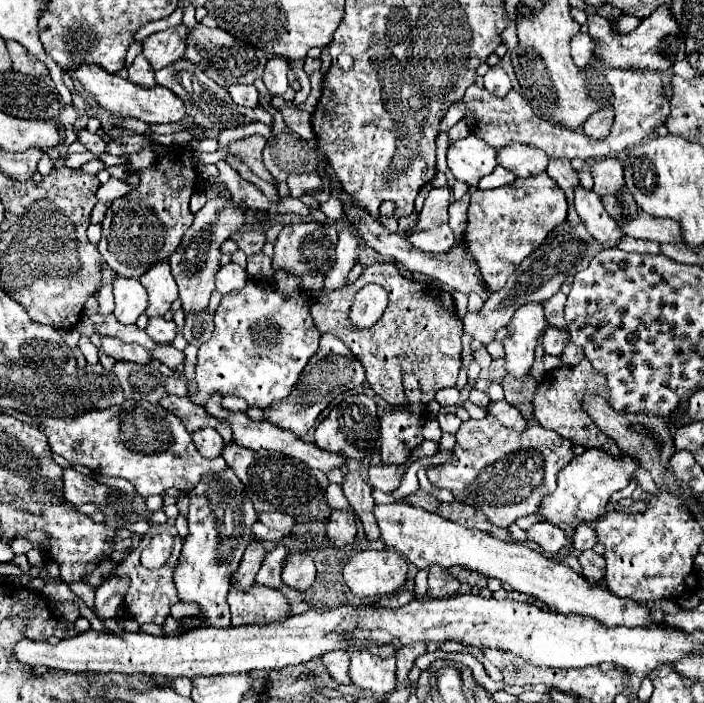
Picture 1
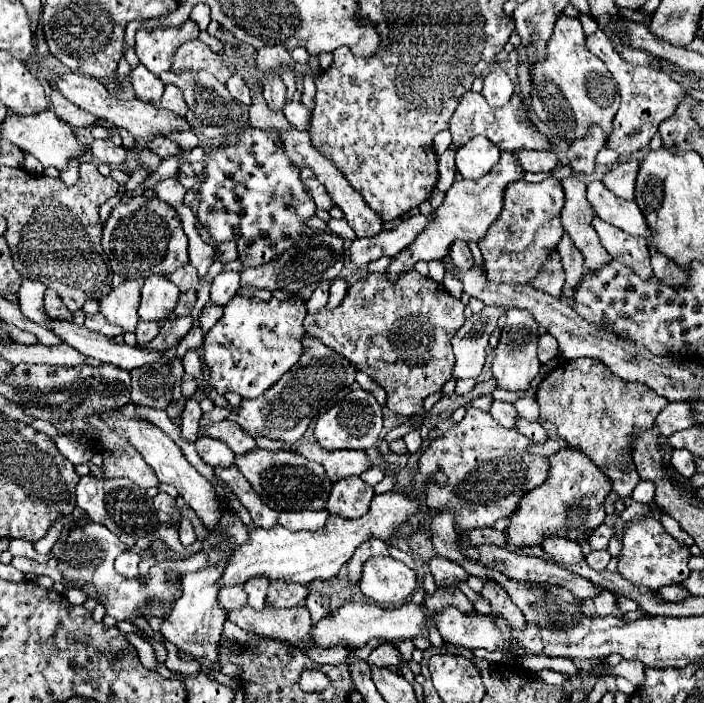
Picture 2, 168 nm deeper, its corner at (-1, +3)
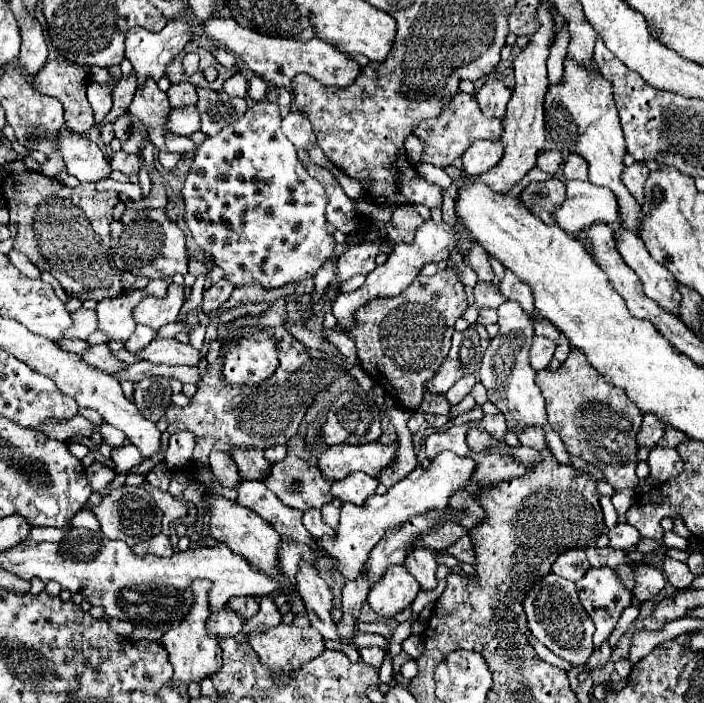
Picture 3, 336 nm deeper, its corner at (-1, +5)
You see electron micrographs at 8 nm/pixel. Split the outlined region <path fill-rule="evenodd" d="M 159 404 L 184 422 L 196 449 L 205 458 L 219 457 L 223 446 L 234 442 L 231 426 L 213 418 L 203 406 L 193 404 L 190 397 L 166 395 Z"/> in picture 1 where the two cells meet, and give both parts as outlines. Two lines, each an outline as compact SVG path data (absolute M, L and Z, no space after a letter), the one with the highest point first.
M166 395L160 399L159 404L168 410L169 413L180 418L188 433L195 433L196 430L210 426L212 429L220 433L221 438L224 439L225 444L234 442L232 436L231 426L227 423L220 423L219 419L213 418L204 410L203 406L193 404L190 397L179 397L176 395Z
M210 426L196 430L195 433L191 433L191 436L198 452L208 459L219 457L223 446L226 445L220 433Z

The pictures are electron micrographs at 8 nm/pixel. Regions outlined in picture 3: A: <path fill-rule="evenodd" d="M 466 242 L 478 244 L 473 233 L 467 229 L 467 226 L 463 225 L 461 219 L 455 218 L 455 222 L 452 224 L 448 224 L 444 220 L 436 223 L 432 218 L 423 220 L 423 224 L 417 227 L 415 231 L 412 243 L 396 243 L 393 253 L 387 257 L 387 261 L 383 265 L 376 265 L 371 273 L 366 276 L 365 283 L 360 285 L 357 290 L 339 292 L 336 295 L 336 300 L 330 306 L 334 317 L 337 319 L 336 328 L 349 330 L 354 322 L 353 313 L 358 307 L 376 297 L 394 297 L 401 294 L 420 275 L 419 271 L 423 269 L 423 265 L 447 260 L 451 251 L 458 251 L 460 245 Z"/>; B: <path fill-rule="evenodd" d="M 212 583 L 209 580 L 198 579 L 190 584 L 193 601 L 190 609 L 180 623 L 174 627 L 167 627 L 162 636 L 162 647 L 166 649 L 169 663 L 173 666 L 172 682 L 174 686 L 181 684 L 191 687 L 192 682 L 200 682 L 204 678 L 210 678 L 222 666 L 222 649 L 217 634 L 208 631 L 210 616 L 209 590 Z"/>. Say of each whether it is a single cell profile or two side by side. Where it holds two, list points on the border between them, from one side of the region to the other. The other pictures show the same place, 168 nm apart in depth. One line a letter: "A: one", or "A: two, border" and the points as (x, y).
A: one
B: one

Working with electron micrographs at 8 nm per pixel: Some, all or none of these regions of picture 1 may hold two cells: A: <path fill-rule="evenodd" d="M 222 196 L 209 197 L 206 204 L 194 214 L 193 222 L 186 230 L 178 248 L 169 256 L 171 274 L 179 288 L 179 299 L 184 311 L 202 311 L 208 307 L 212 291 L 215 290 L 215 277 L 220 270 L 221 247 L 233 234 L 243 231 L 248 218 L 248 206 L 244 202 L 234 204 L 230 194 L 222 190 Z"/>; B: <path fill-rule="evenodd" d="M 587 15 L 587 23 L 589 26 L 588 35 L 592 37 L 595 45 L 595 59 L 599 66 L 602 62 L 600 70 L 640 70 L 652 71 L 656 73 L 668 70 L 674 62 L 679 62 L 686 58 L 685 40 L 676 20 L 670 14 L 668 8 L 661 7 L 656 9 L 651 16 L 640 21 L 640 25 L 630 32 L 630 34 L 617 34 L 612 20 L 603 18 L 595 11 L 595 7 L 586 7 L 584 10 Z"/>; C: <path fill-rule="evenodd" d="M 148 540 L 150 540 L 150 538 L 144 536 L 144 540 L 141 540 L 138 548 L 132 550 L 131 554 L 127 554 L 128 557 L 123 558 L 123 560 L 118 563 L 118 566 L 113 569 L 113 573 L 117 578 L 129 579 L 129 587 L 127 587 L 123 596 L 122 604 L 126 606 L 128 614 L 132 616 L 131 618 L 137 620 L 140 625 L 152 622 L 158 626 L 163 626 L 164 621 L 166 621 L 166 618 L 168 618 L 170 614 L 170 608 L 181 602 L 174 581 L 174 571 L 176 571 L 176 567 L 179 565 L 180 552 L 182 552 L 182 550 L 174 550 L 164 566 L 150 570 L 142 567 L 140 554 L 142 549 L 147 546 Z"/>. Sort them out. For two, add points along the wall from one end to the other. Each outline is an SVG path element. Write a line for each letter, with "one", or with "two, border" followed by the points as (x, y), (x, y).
A: one
B: one
C: one

